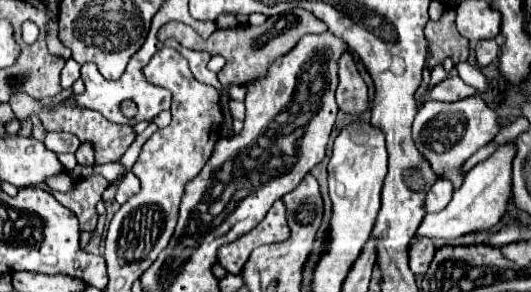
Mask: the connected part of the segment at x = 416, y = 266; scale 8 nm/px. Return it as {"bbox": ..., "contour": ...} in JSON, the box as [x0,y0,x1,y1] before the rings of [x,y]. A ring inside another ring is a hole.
{"bbox":[410,240,436,276],"contour":[[[420,240],[416,246],[412,246],[410,250],[410,270],[420,276],[428,270],[432,258],[434,258],[434,252],[436,252],[436,246],[432,240]]]}

